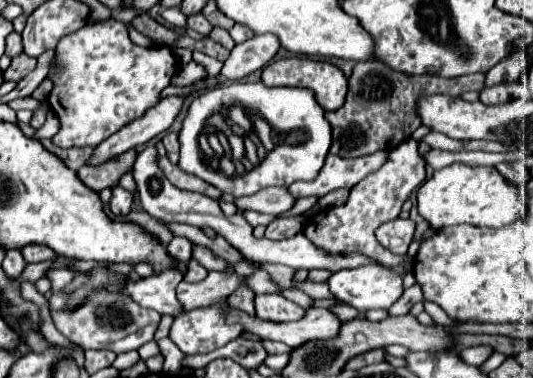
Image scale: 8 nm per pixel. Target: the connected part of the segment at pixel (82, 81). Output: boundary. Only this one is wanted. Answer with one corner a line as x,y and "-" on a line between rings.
107,19
105,23
87,23
83,29
63,37
55,49
57,67
49,75
53,81
53,89
49,91
49,105
53,113
59,117
59,131
51,137
55,147
69,149
69,147
95,147
113,135
127,123
143,117
147,109
155,107
161,101
161,91
171,85
173,75
179,69
179,61
171,47
157,45
157,47
139,47
129,39
129,29
125,23
115,19

